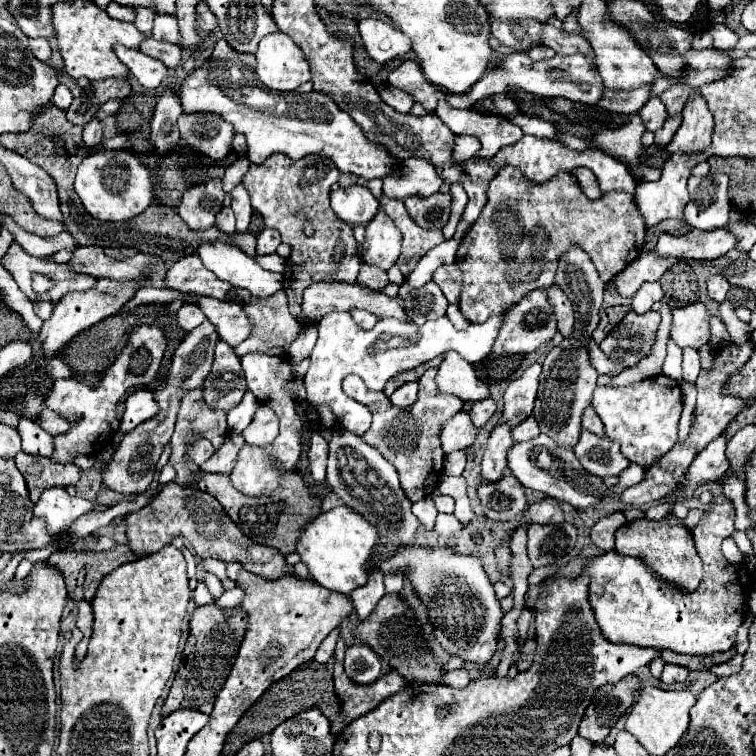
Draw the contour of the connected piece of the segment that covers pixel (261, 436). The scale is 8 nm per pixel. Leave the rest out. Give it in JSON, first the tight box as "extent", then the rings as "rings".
{"extent":[242,404,278,448],"rings":[[[258,404],[256,414],[242,436],[252,446],[264,448],[266,444],[270,444],[278,436],[278,416],[274,414],[274,410],[266,404]]]}

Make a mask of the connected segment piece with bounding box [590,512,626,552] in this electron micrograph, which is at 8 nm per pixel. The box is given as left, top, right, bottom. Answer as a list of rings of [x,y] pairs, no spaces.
[[[614,512],[614,514],[608,514],[608,516],[600,518],[600,520],[592,526],[592,530],[590,530],[592,542],[594,542],[598,548],[602,548],[604,552],[612,550],[612,548],[614,548],[614,532],[616,532],[616,528],[618,528],[620,524],[624,524],[624,522],[626,522],[626,518],[624,518],[622,512]]]

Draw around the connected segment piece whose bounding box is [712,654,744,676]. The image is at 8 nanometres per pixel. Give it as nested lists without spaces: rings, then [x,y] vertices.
[[[736,654],[732,660],[728,660],[728,662],[720,664],[720,666],[716,666],[716,668],[712,668],[712,672],[716,676],[732,676],[732,674],[736,674],[742,668],[742,660],[744,658],[740,654]]]

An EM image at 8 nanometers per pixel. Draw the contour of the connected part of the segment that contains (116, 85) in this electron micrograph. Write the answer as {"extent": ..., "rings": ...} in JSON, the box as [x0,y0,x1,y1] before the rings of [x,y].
{"extent":[65,78,132,126],"rings":[[[106,78],[106,80],[94,80],[90,82],[78,98],[70,104],[65,111],[68,122],[84,126],[96,116],[96,110],[100,104],[108,100],[122,100],[132,92],[130,78]]]}

